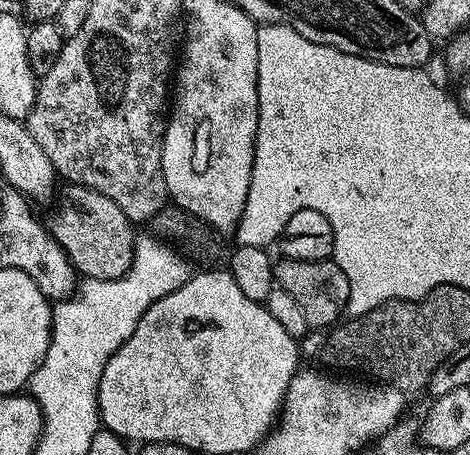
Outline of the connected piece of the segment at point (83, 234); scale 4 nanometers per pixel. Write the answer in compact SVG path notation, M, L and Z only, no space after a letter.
M66 184L63 187L56 198L58 207L48 218L50 235L60 244L60 248L64 248L75 271L83 279L114 280L124 276L134 259L135 223L120 212L116 200L87 186Z

